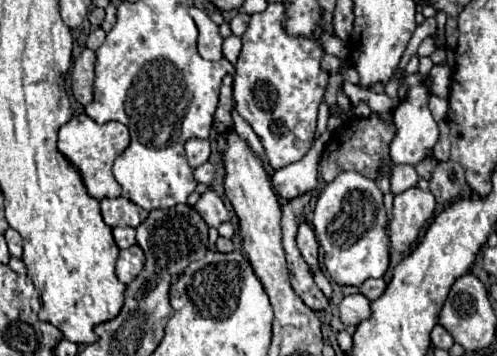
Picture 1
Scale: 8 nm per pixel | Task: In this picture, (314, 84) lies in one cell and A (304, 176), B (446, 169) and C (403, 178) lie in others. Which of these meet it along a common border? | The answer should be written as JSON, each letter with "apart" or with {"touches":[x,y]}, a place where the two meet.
{"A":{"touches":[298,160]},"B":"apart","C":"apart"}

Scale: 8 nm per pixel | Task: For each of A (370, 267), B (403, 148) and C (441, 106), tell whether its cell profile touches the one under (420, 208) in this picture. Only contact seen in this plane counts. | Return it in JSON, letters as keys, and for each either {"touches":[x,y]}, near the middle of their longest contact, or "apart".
{"A":{"touches":[388,239]},"B":"apart","C":"apart"}

